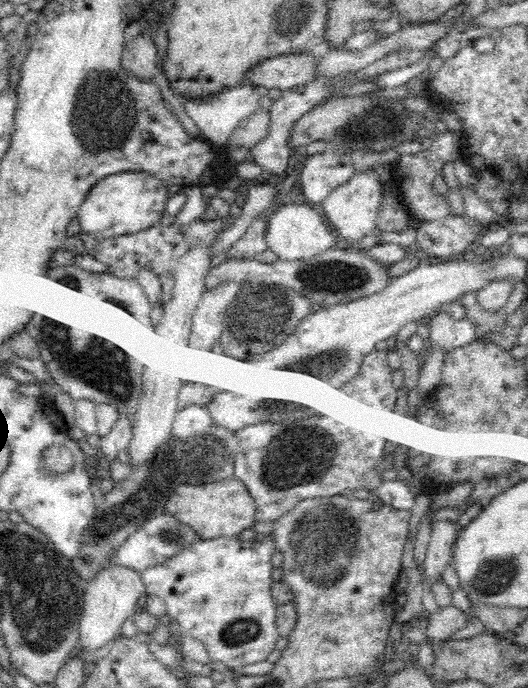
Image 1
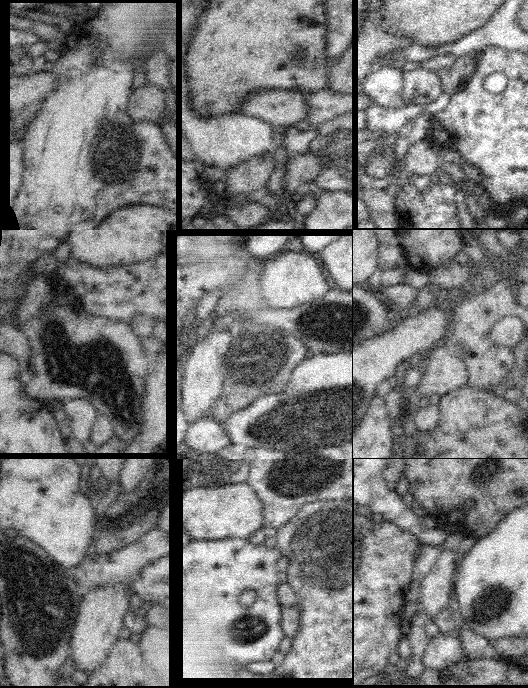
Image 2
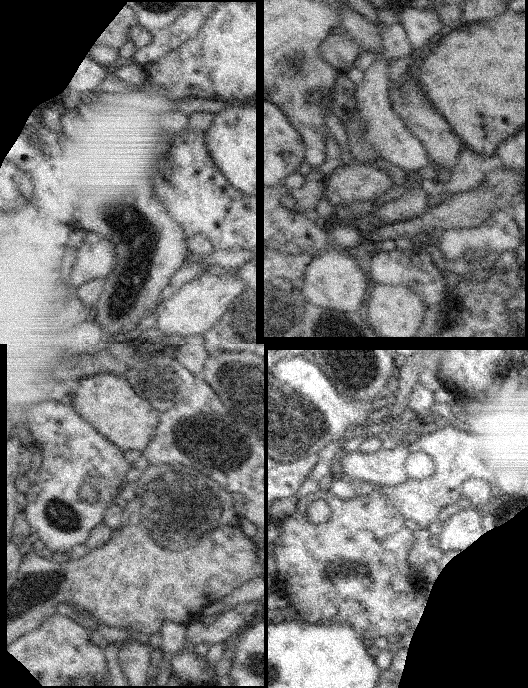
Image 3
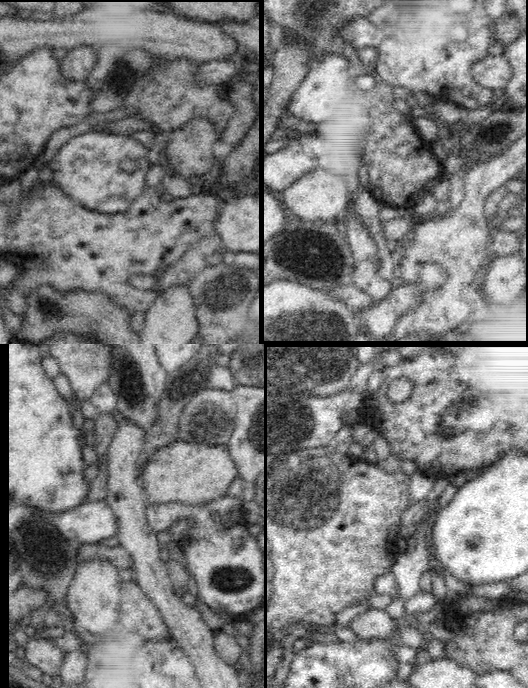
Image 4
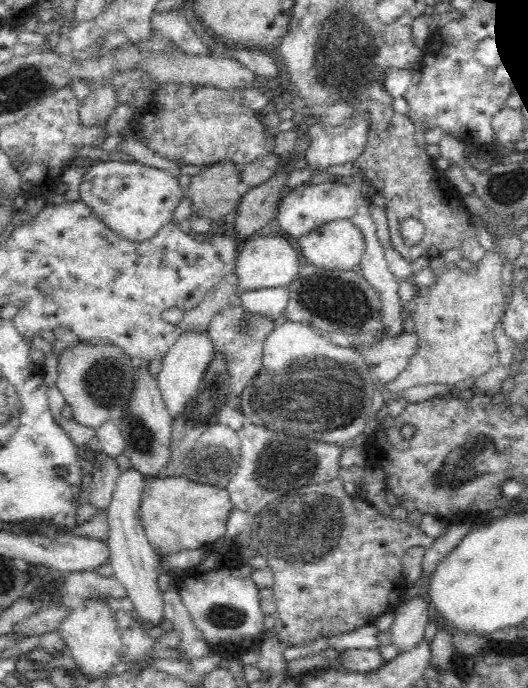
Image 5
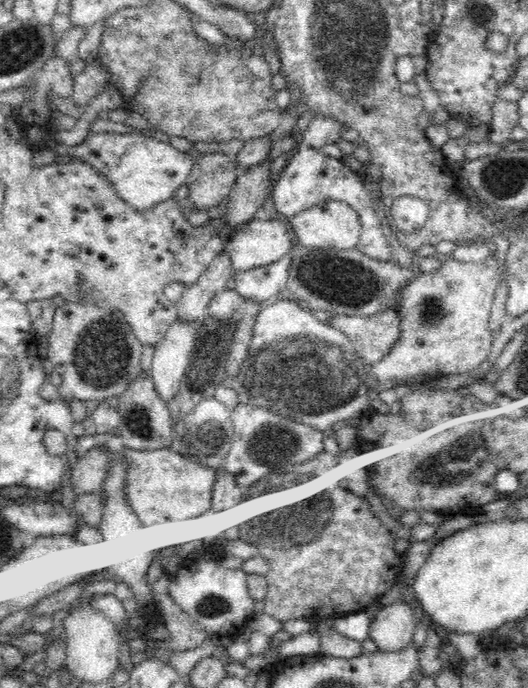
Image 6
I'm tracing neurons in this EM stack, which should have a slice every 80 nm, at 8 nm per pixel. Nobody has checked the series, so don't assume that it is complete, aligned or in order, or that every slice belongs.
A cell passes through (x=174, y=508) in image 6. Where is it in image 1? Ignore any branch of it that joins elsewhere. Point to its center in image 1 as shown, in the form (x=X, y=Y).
(x=222, y=508)

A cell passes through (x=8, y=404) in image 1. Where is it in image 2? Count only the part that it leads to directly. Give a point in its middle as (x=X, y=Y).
(x=39, y=496)

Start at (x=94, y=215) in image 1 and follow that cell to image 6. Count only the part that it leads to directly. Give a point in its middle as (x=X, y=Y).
(x=143, y=170)

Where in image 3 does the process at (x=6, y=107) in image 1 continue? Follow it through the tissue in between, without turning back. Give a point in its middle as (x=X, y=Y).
(x=187, y=26)

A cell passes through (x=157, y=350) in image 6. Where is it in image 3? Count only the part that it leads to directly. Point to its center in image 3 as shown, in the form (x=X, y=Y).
(x=197, y=307)

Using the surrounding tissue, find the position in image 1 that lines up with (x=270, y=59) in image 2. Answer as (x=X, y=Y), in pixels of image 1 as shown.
(x=259, y=25)

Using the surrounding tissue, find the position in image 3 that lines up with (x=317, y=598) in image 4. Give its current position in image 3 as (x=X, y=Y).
(x=110, y=590)

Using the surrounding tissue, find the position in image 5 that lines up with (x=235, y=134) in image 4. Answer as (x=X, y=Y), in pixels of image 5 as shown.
(x=263, y=169)

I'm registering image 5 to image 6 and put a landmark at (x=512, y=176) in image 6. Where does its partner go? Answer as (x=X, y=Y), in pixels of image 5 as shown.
(x=509, y=189)

